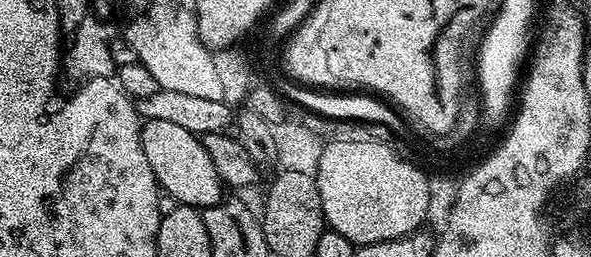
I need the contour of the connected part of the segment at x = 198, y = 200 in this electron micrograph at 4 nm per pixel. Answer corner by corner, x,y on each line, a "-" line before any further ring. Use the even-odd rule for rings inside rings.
152,119
143,124
142,146
148,158
148,167
152,167
159,186
165,192
167,189
177,204
191,205
193,209
201,211
224,200
222,180
218,177
208,151
204,151
204,143
198,134
184,131
184,127
167,123
165,119

